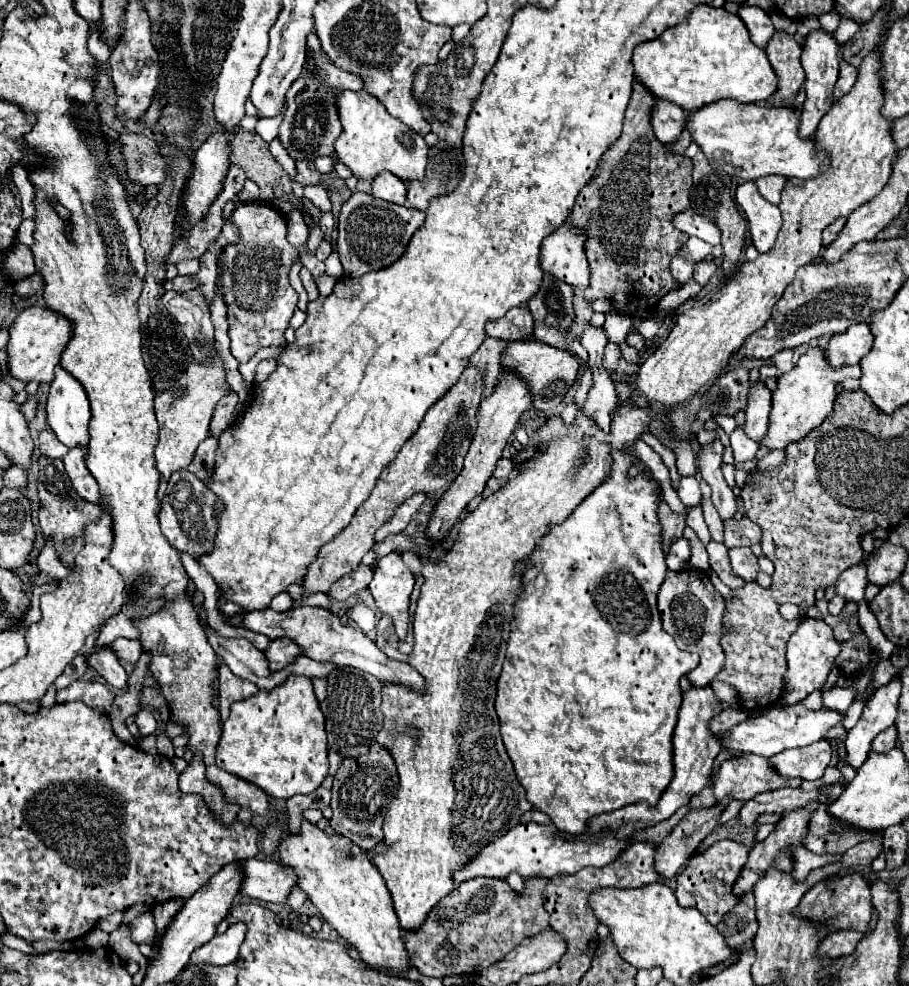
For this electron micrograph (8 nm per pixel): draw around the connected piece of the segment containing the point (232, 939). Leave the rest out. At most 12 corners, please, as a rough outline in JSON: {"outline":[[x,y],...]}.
{"outline":[[245,922],[199,946],[191,962],[231,964],[245,940]]}

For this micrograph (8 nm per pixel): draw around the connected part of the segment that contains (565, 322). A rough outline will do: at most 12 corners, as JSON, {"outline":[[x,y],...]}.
{"outline":[[543,274],[527,302],[535,320],[567,332],[573,286]]}

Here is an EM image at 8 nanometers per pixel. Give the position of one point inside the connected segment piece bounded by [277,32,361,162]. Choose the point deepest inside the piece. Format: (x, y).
(311, 126)

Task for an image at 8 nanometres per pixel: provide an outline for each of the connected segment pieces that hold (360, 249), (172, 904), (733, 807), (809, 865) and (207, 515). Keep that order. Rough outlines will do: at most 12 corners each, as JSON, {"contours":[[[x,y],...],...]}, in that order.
{"contours":[[[353,192],[339,214],[345,274],[403,256],[425,212]],[[167,900],[153,908],[159,936],[171,922],[183,900]],[[733,800],[721,814],[719,824],[736,818],[743,804]],[[795,848],[795,880],[805,880],[813,868],[841,860]],[[173,472],[161,532],[197,558],[211,552],[223,504],[195,474]]]}

